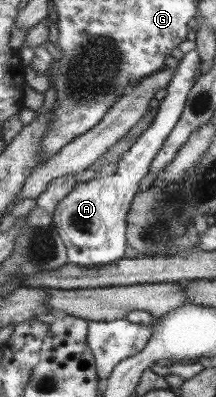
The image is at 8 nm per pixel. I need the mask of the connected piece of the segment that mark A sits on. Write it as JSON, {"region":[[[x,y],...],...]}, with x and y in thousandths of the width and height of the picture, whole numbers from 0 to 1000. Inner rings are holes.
{"region":[[[907,126],[852,136],[824,156],[796,202],[769,217],[769,242],[713,305],[639,343],[537,416],[537,438],[509,448],[435,448],[398,461],[356,461],[343,479],[278,506],[245,544],[269,594],[310,630],[319,662],[370,675],[463,675],[579,650],[588,625],[588,539],[644,484],[657,451],[685,438],[694,411],[750,375],[769,345],[833,300],[870,237],[907,209],[907,174],[926,164]]]}

